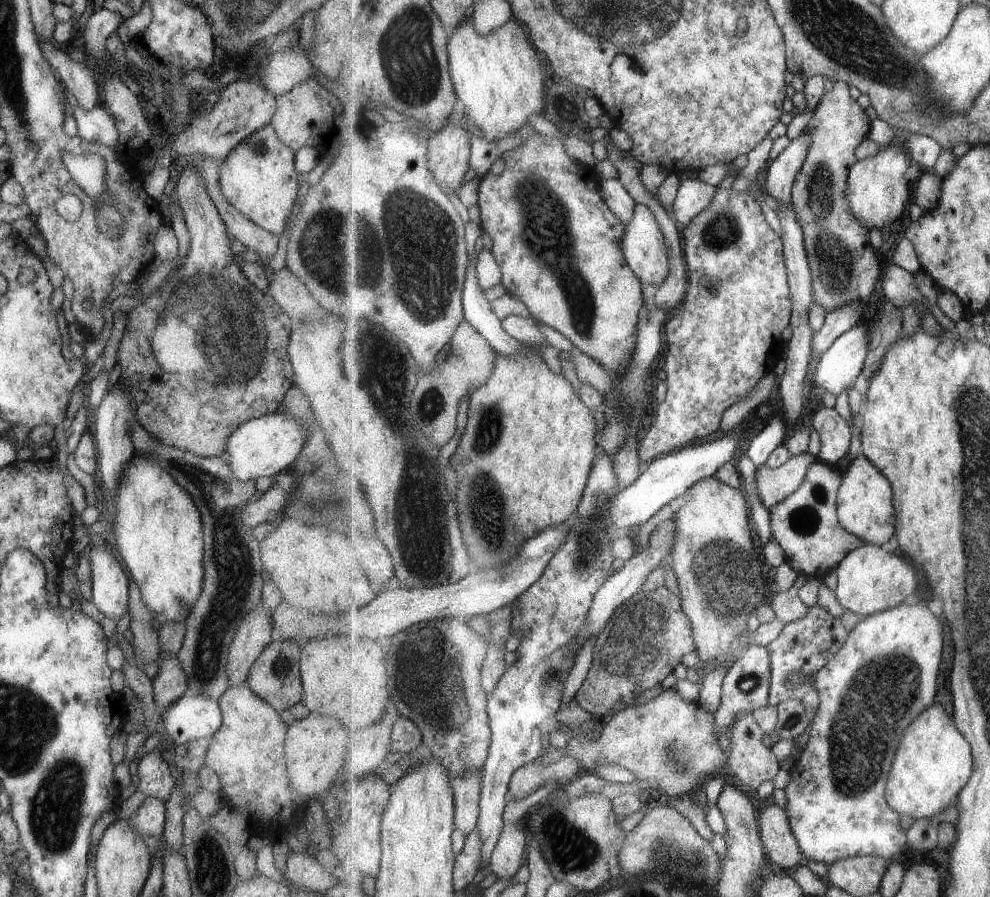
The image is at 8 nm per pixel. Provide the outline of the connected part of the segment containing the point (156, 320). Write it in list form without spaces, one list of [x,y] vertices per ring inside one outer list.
[[[192,168],[177,170],[176,174],[176,196],[178,196],[182,212],[184,212],[185,223],[188,232],[190,232],[190,247],[186,262],[170,276],[170,280],[162,286],[159,292],[150,296],[146,302],[138,304],[136,308],[132,308],[130,314],[127,314],[128,320],[125,331],[117,350],[117,361],[120,362],[120,368],[122,368],[119,380],[124,388],[128,388],[128,392],[132,396],[132,404],[134,404],[138,422],[154,439],[163,445],[188,450],[188,452],[194,452],[194,454],[204,456],[204,458],[217,457],[218,455],[224,457],[226,440],[232,434],[232,430],[238,429],[241,424],[248,422],[248,420],[258,419],[281,409],[282,400],[284,400],[288,388],[294,383],[294,370],[288,354],[288,342],[290,342],[290,331],[294,321],[282,310],[281,306],[278,306],[270,294],[260,292],[242,274],[240,265],[234,262],[235,254],[230,248],[230,236],[227,233],[226,225],[218,214],[212,198],[208,196],[208,190],[206,190],[200,174]]]

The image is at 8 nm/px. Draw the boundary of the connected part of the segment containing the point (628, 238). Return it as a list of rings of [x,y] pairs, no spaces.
[[[646,205],[636,206],[636,218],[626,225],[626,236],[624,236],[624,252],[631,267],[642,281],[652,286],[664,286],[671,277],[671,247],[668,246],[667,235],[664,228],[660,226],[656,212]]]

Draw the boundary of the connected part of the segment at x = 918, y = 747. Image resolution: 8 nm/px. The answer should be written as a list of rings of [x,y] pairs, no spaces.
[[[936,702],[904,734],[904,746],[896,758],[892,770],[892,782],[888,784],[888,802],[900,814],[909,814],[916,821],[923,818],[939,817],[948,810],[960,793],[970,784],[974,776],[974,754],[972,744],[954,722],[954,716]]]

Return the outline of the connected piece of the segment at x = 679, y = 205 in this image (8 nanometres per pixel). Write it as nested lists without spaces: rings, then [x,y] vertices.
[[[700,178],[683,181],[676,198],[674,216],[687,228],[715,201],[718,189],[718,186],[708,184]]]

